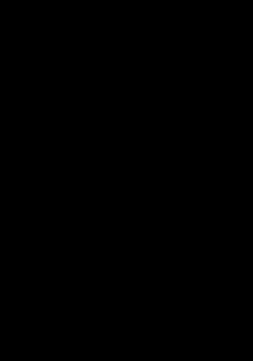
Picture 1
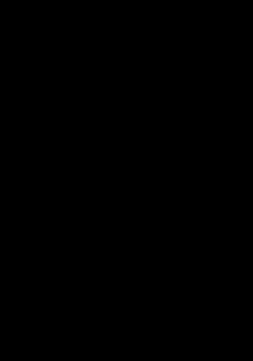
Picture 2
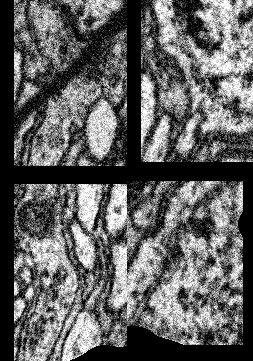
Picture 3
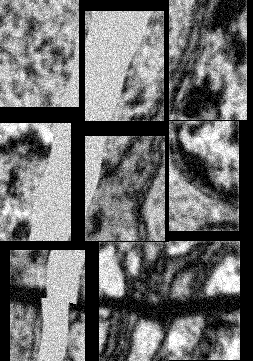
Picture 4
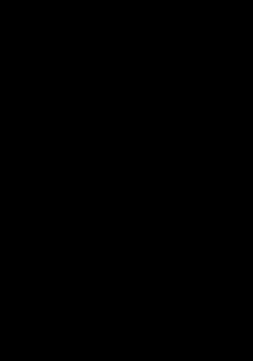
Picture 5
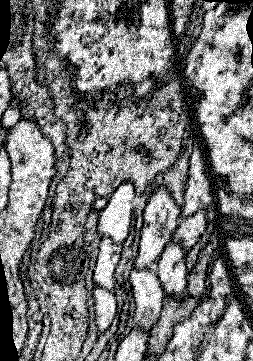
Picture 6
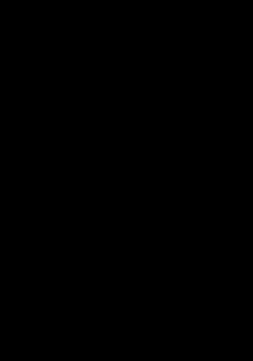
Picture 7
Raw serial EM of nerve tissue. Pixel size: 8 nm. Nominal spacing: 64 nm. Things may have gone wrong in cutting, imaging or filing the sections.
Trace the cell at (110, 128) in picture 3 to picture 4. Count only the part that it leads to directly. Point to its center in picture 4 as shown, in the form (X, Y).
(105, 276)

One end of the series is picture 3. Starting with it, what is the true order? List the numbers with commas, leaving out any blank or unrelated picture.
3, 6, 4

